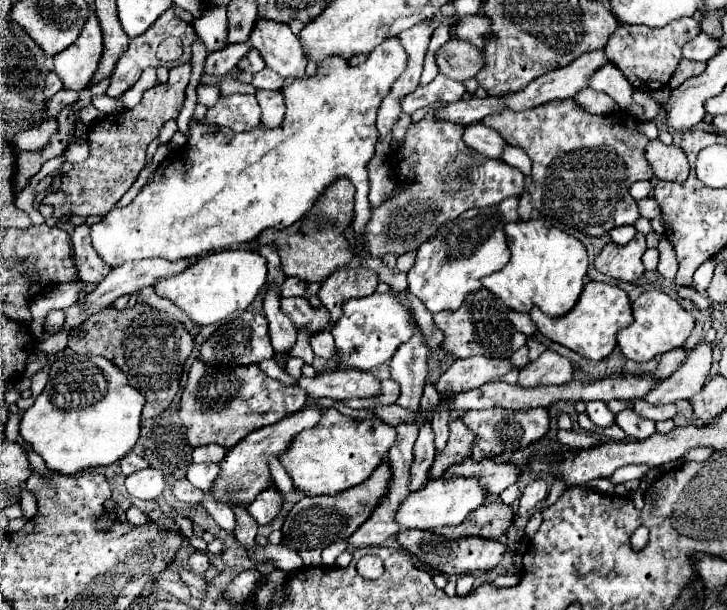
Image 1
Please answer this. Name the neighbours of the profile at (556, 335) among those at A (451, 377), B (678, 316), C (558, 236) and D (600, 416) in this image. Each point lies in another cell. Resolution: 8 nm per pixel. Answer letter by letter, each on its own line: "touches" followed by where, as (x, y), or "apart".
A: apart
B: touches (627, 326)
C: touches (563, 314)
D: apart

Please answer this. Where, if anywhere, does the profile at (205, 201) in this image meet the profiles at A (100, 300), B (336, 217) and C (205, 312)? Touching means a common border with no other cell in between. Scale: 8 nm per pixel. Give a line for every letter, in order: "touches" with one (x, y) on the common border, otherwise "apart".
A: touches (155, 257)
B: touches (327, 188)
C: touches (224, 249)

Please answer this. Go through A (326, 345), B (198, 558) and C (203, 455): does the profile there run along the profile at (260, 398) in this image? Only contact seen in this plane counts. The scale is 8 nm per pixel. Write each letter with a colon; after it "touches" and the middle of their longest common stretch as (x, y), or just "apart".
A: apart
B: apart
C: touches (212, 443)

